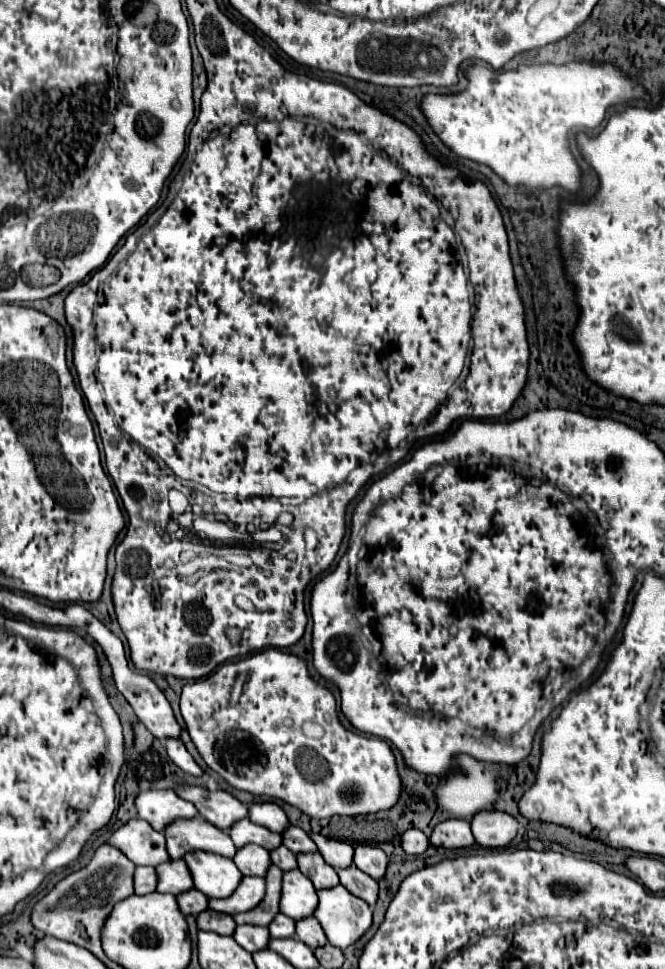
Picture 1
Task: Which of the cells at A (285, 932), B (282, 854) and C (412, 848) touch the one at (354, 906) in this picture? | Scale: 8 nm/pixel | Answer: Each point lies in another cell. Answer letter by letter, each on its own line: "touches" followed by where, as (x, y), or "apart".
A: apart
B: apart
C: apart

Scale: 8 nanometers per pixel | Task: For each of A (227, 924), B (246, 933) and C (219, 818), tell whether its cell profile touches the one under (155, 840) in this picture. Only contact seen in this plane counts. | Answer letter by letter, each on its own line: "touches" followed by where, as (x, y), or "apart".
A: apart
B: apart
C: apart

